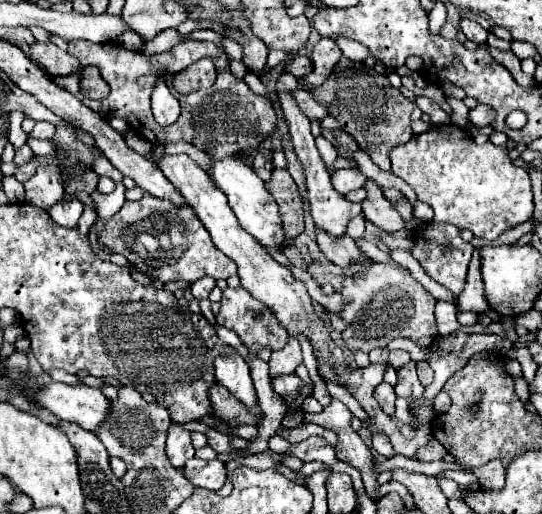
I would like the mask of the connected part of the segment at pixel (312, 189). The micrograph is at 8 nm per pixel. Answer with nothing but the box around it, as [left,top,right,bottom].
[279,92,361,236]

